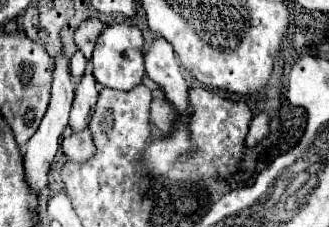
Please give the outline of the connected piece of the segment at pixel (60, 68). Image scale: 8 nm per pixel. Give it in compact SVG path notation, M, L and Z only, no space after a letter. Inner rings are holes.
M59 55L55 61L55 69L53 69L53 97L49 103L49 109L37 129L37 133L29 139L25 153L23 153L23 163L25 163L25 181L29 185L29 191L33 195L39 195L47 183L49 183L49 169L51 169L51 161L55 159L55 153L59 149L59 137L63 133L63 129L69 123L69 111L71 111L71 103L73 103L73 85L69 81L69 61Z

